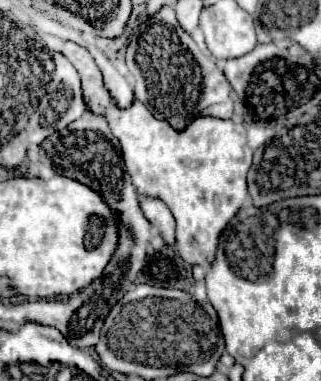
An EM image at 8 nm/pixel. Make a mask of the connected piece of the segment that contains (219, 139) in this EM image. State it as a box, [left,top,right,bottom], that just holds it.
[62,41,252,269]

